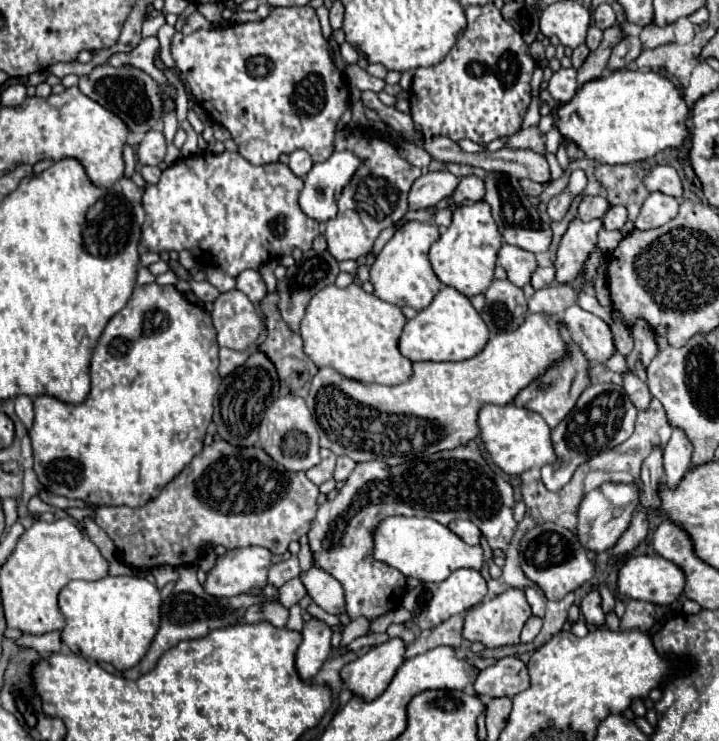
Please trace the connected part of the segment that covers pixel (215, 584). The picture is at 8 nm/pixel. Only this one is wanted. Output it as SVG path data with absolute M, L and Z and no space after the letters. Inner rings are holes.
M266 547L228 549L208 571L204 589L212 597L234 597L250 593L254 587L266 587L272 553Z

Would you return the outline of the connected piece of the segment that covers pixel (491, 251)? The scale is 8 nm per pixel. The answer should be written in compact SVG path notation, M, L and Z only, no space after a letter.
M478 201L454 211L450 227L442 231L440 239L430 249L430 263L444 285L454 287L466 297L474 297L490 287L500 245L502 235L498 233L498 225L494 225L490 205L486 205L486 201Z

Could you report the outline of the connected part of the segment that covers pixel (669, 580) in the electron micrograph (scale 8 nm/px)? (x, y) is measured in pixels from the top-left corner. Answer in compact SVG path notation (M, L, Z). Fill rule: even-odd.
M638 555L638 557L628 557L618 573L618 585L620 585L620 593L630 597L630 599L640 599L640 601L650 601L656 605L670 605L674 603L682 591L684 591L684 583L686 583L686 575L682 573L682 569L678 565L674 565L672 561L660 557L660 555Z

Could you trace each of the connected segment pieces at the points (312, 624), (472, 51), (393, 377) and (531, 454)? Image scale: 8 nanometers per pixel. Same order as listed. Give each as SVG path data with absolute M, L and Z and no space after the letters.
M310 617L304 623L302 635L304 635L304 639L296 653L296 669L298 669L300 677L304 681L308 681L320 671L322 663L328 659L328 655L332 651L332 647L330 647L332 629L318 617Z
M494 3L466 7L468 27L440 65L418 67L410 87L410 109L424 137L490 143L520 131L532 101L530 79L536 69L522 35L502 19Z
M352 283L346 289L328 285L312 297L300 335L304 339L304 353L316 367L332 367L344 377L364 383L398 385L412 377L412 361L398 349L404 323L406 317L400 307L366 293L360 285Z
M484 405L478 415L480 437L492 461L508 475L520 475L532 467L544 467L554 463L554 447L550 439L550 427L546 421L528 409L516 405Z

